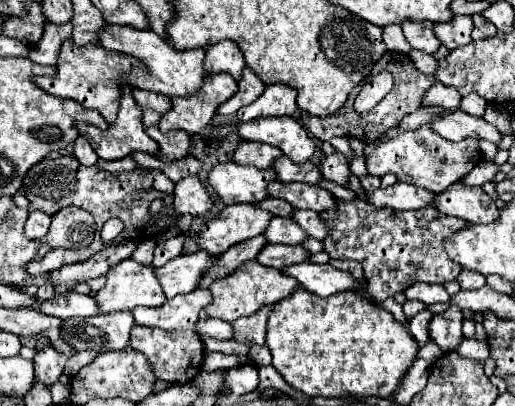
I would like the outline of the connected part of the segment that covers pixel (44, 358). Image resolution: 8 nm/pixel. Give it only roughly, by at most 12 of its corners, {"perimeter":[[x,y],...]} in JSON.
{"perimeter":[[46,346],[34,354],[34,372],[42,384],[54,384],[66,356]]}

